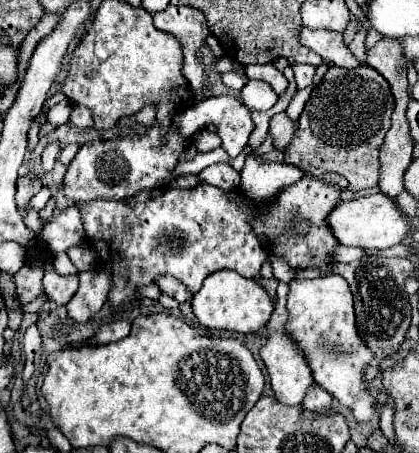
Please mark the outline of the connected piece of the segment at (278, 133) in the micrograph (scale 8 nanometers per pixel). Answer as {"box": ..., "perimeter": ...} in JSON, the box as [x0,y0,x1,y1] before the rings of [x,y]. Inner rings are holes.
{"box":[269,112,296,149],"perimeter":[[[285,112],[274,115],[273,119],[274,120],[270,120],[269,122],[269,132],[274,139],[274,149],[286,147],[286,145],[292,141],[292,135],[296,133],[296,125],[286,117]]]}

